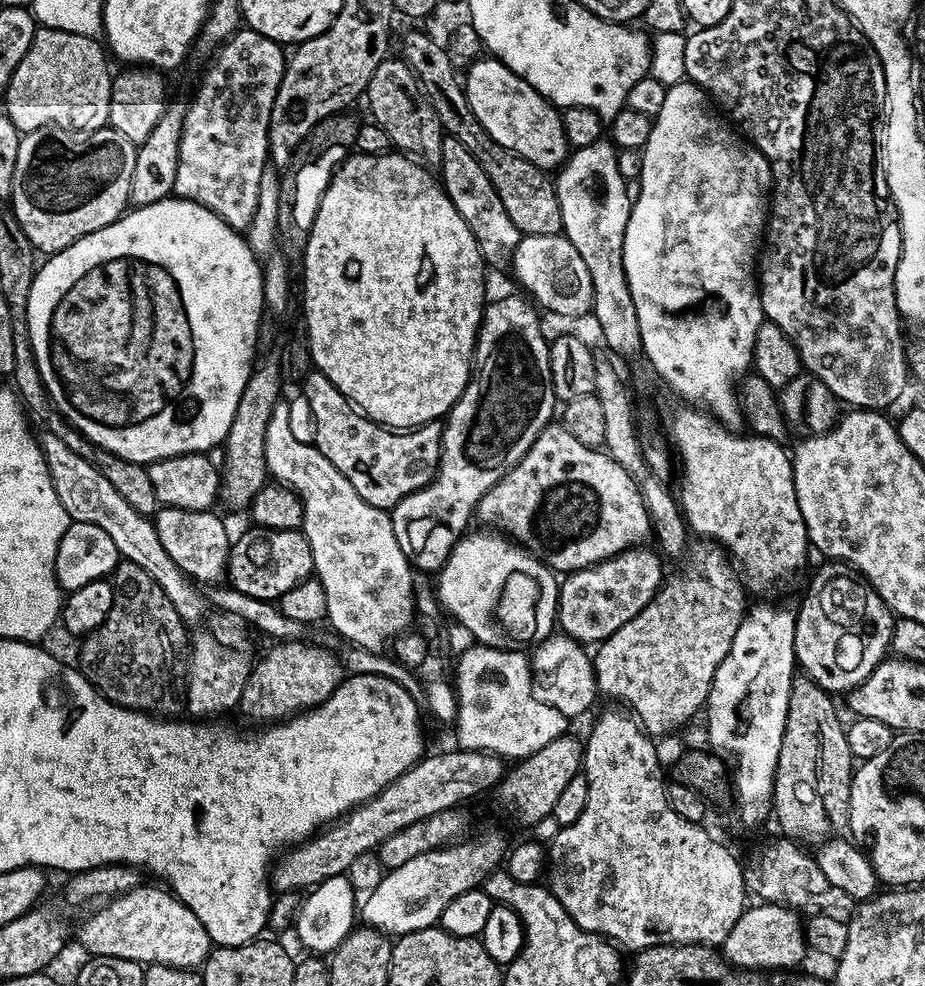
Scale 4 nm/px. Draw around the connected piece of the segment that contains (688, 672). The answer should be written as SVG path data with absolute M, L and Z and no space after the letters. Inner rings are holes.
M704 538L689 543L687 551L684 553L678 565L680 565L680 569L677 570L676 576L670 577L669 580L667 577L667 579L661 583L660 591L657 592L655 598L651 600L634 619L630 622L626 622L626 626L614 630L614 634L610 634L610 638L600 641L594 652L597 689L599 689L603 695L605 692L612 700L621 700L621 702L625 704L623 707L627 709L629 713L634 714L640 727L652 738L664 736L667 732L672 732L675 728L682 727L699 708L701 711L701 709L707 705L708 695L710 694L712 683L714 682L714 674L718 670L720 663L726 658L726 654L730 650L730 642L734 642L734 634L738 634L738 626L744 621L744 614L746 611L746 603L744 604L746 589L742 583L741 577L738 575L733 561L729 559L715 543L709 542Z

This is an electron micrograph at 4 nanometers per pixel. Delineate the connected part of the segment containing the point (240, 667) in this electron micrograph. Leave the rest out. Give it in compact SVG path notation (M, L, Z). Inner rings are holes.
M200 632L190 642L188 675L185 677L185 709L196 720L216 718L222 712L239 705L245 684L252 669L252 660L240 651L220 644L208 632Z

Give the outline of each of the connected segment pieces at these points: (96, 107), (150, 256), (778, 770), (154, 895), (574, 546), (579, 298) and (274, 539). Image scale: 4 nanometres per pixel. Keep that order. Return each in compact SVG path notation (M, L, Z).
M37 27L30 50L26 50L8 83L6 114L10 122L21 134L39 128L62 128L65 132L83 134L105 127L114 79L113 73L108 73L107 59L99 39Z
M169 198L125 211L110 226L78 238L61 252L51 253L45 259L48 261L45 264L43 261L37 267L28 299L28 337L36 365L42 374L48 399L87 440L114 453L118 458L145 466L191 452L207 454L212 448L223 445L234 418L234 410L238 410L238 398L242 398L242 390L252 377L254 361L258 356L256 339L259 318L265 311L262 264L259 259L256 261L251 246L240 236L243 235L237 229L222 222L222 218L201 204L193 200Z
M800 674L793 677L791 684L790 699L787 703L787 716L786 716L786 729L783 730L782 745L779 750L778 762L775 768L775 784L772 787L772 814L781 828L781 830L788 836L787 839L807 846L806 844L812 844L811 846L819 846L823 843L827 843L830 839L833 839L838 832L843 833L847 829L848 825L848 812L849 812L849 786L852 784L852 773L854 771L854 761L850 754L849 744L845 740L845 729L843 723L840 724L835 712L834 704L832 702L833 697L821 690L816 683L814 683L808 677Z
M137 886L131 892L114 896L97 910L93 916L84 920L80 928L80 944L89 948L92 956L109 956L110 958L130 958L145 966L149 964L165 964L175 968L199 969L210 949L213 947L211 938L206 934L202 922L194 913L177 900L171 891L160 888L143 888Z
M556 422L541 430L534 446L481 498L474 516L484 523L481 525L499 530L556 574L600 564L620 552L641 547L644 539L653 535L651 520L634 479L606 451L582 445Z
M550 234L521 235L518 246L512 255L510 272L516 275L517 282L525 288L523 291L541 309L544 307L546 311L553 312L556 316L586 315L587 317L592 311L590 273L578 251L574 250L574 246L563 234L558 236Z
M250 528L229 549L226 569L231 587L252 598L277 601L314 572L313 556L309 542L301 531L274 531Z

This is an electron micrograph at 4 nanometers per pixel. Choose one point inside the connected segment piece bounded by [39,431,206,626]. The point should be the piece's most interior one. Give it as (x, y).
(86, 496)

